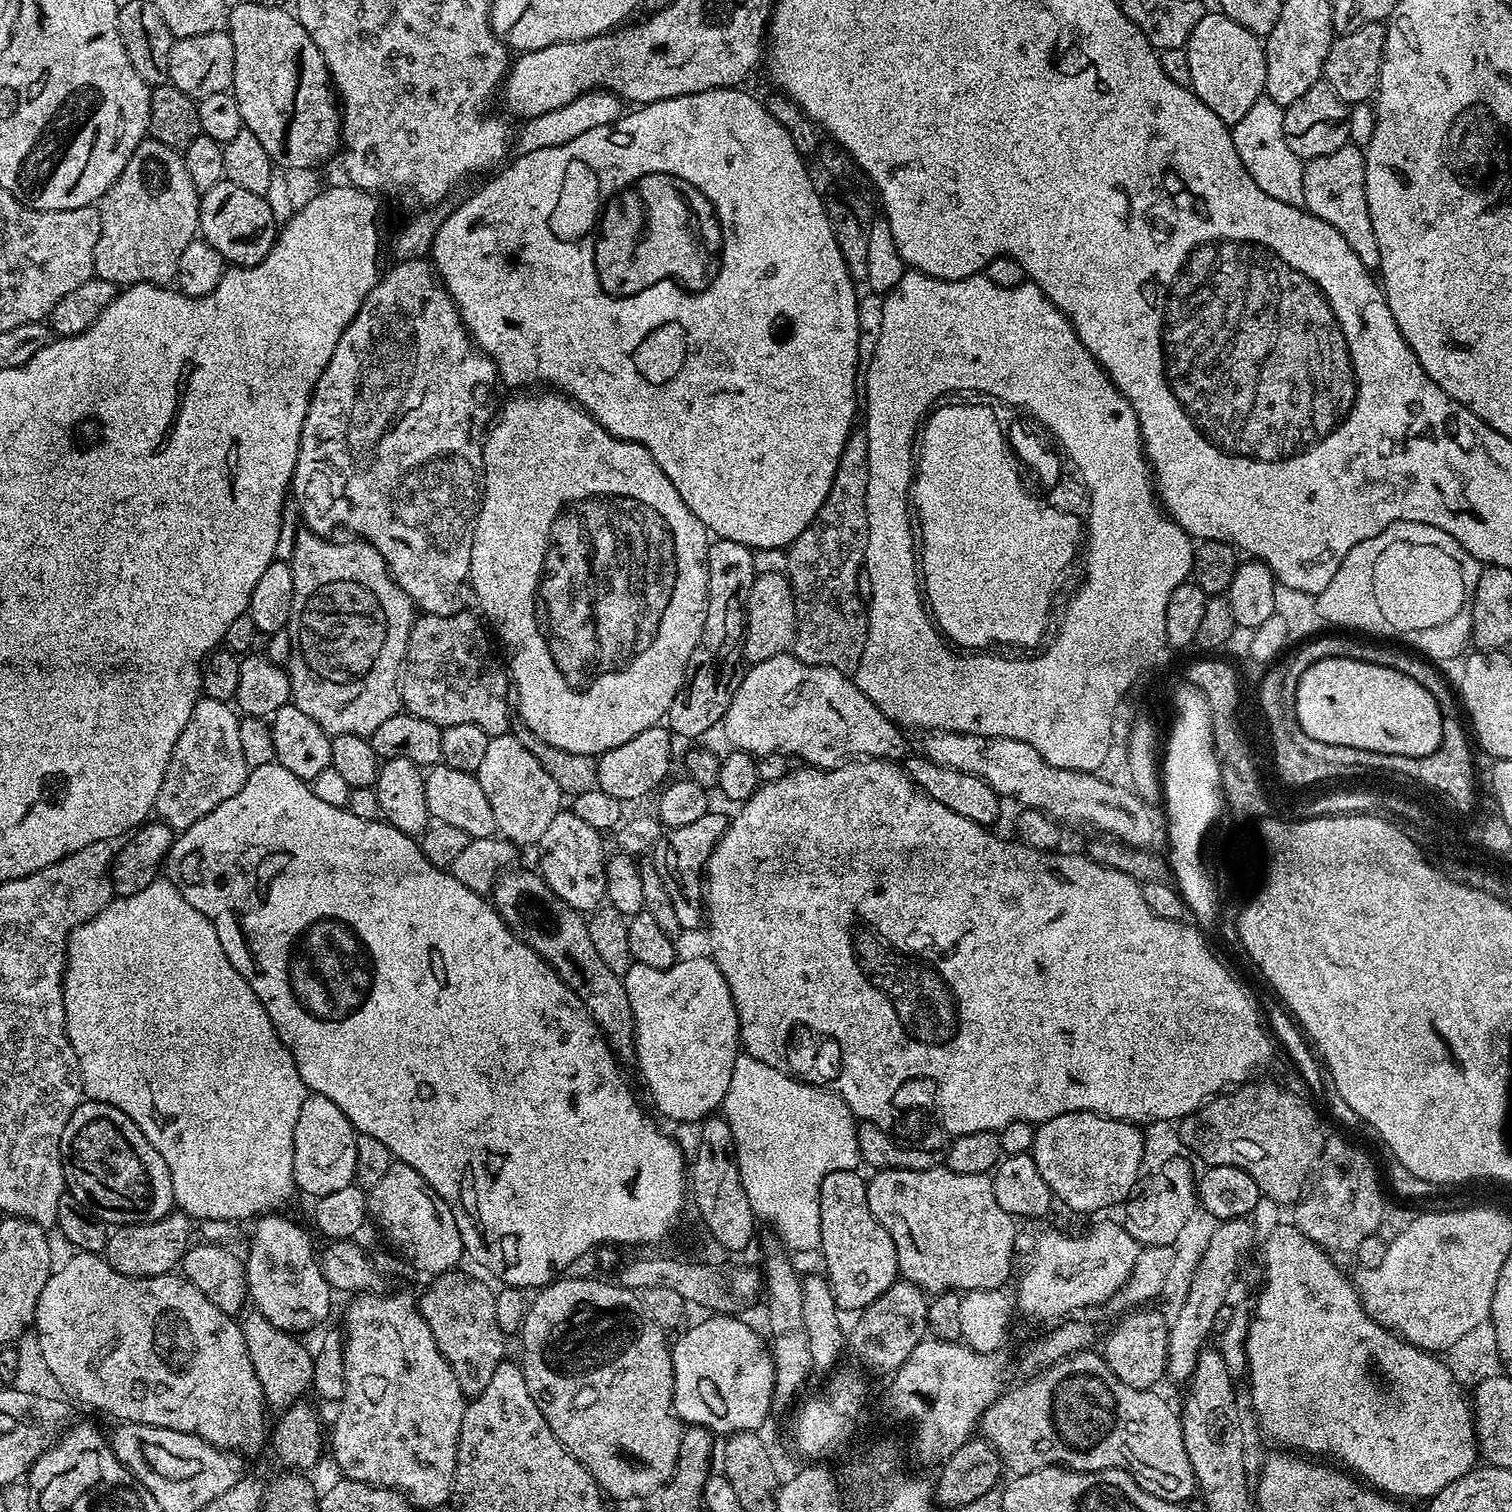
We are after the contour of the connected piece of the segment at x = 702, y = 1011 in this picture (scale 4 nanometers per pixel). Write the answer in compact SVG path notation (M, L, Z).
M704 956L677 959L676 964L666 970L654 970L654 966L633 963L632 969L622 977L626 998L630 998L630 1010L634 1014L636 1060L640 1063L644 1084L657 1110L668 1122L700 1122L723 1105L726 1090L730 1090L730 1074L741 1047L740 1023L730 986L715 960Z

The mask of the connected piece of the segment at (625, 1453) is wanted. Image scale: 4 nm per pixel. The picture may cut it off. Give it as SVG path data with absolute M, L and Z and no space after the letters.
M557 1278L550 1284L544 1285L531 1297L528 1305L528 1313L525 1314L524 1325L521 1326L518 1333L518 1340L520 1340L520 1357L518 1357L518 1363L522 1371L524 1371L524 1377L526 1378L526 1390L530 1390L530 1398L534 1398L534 1402L538 1406L538 1410L542 1410L542 1418L546 1418L546 1422L550 1426L550 1430L554 1430L554 1434L558 1438L558 1442L562 1442L562 1446L566 1446L566 1450L574 1458L578 1458L578 1462L582 1466L586 1466L586 1470L595 1478L596 1484L601 1490L601 1493L613 1496L616 1500L636 1500L639 1496L652 1496L655 1497L657 1493L663 1490L669 1482L672 1476L675 1474L676 1464L679 1462L679 1448L682 1442L685 1429L682 1427L682 1421L679 1416L676 1415L674 1406L674 1366L672 1365L672 1350L670 1347L670 1340L667 1340L665 1329L656 1325L651 1318L645 1312L644 1306L641 1304L641 1297L637 1293L632 1292L629 1288L621 1288L619 1283L612 1282L607 1284L604 1280L564 1280L568 1278Z

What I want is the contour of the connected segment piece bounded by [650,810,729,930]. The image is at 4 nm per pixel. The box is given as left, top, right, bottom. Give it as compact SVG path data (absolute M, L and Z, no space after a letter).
M710 810L706 814L702 814L702 818L690 822L687 826L678 826L677 828L667 829L663 833L661 839L657 842L655 848L650 853L652 865L658 870L662 883L666 886L666 894L670 894L670 898L674 900L674 914L678 914L678 922L681 929L696 928L699 924L703 925L706 920L706 904L702 896L702 877L705 875L708 859L714 850L714 846L722 838L722 834L728 828L729 817L723 816L716 810Z

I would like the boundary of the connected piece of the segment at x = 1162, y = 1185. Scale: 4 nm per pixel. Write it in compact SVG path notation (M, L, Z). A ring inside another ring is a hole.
M1174 1158L1159 1169L1147 1173L1137 1181L1135 1190L1125 1201L1122 1224L1128 1233L1142 1246L1171 1246L1178 1242L1180 1234L1198 1210L1198 1180L1196 1170L1184 1160Z

